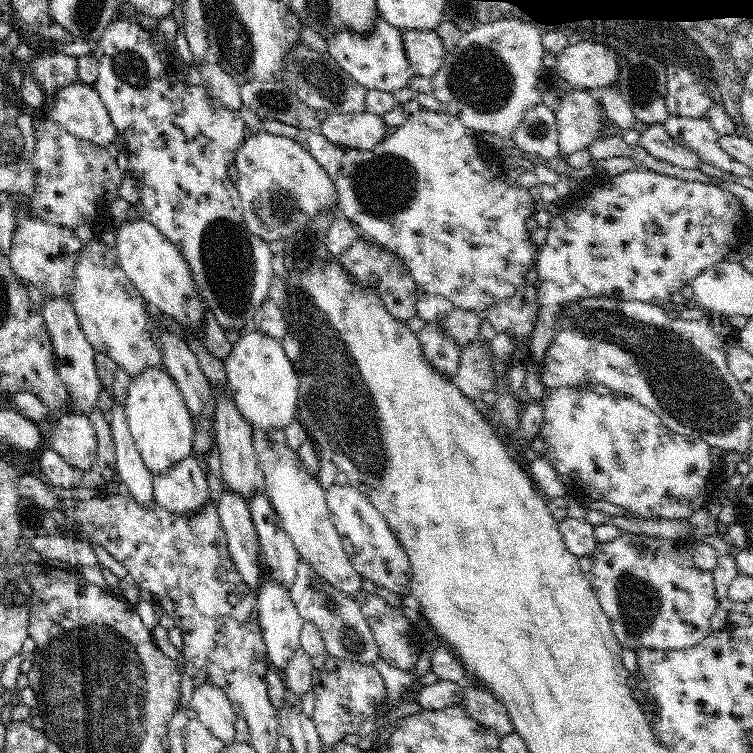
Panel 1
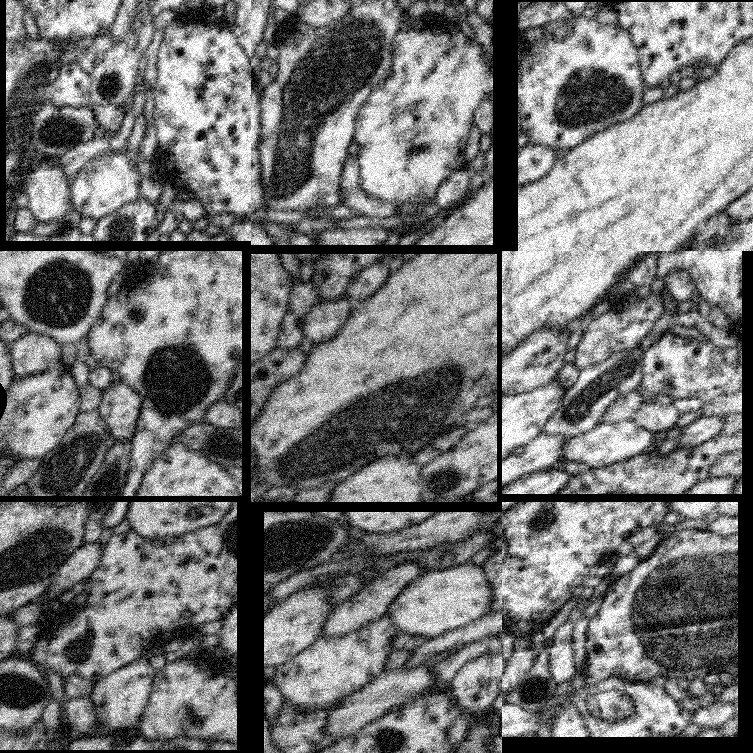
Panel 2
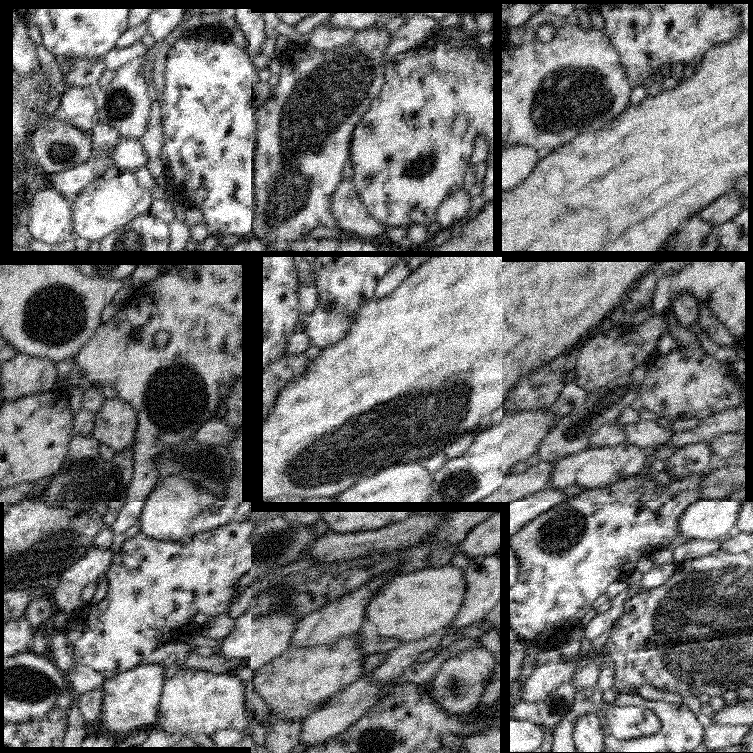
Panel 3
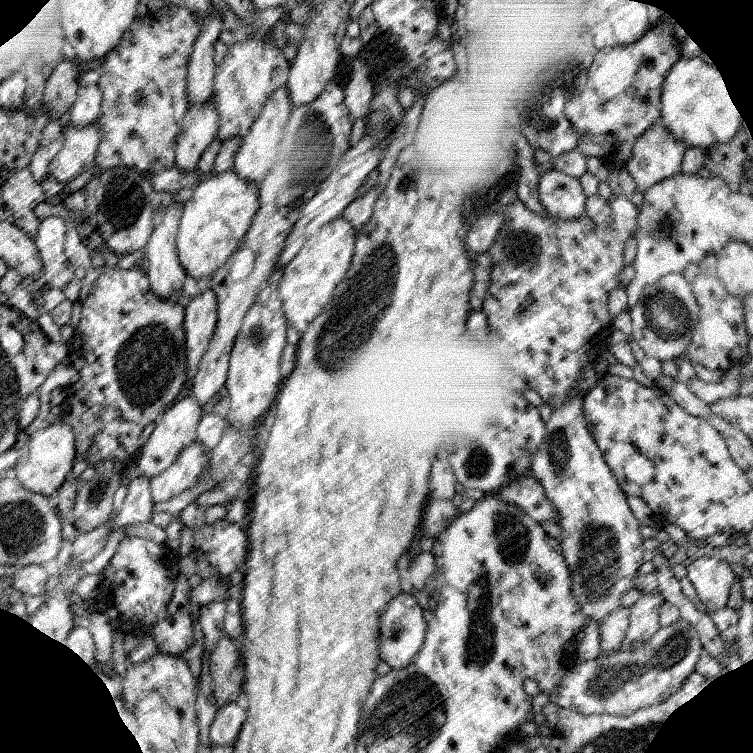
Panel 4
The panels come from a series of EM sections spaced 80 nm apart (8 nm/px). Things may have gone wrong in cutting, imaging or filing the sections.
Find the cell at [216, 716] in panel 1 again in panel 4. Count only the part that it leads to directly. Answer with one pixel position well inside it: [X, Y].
[43, 464]

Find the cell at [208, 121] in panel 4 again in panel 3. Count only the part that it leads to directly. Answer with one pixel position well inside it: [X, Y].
[397, 660]

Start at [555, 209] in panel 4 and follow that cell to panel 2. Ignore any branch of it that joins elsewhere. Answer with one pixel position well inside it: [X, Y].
[121, 405]

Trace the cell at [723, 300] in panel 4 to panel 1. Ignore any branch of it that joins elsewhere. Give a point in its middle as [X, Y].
[580, 120]

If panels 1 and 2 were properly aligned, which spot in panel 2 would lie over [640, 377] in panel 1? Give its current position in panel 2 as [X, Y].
[341, 107]

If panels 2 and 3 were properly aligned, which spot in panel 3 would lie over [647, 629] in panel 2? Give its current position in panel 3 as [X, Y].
[670, 644]

